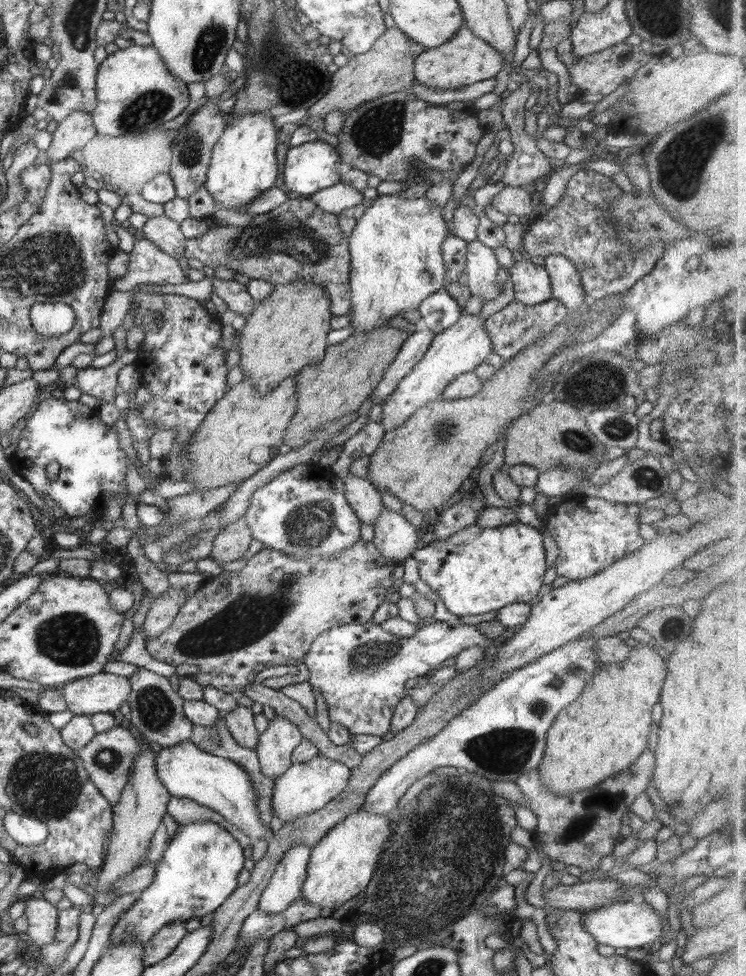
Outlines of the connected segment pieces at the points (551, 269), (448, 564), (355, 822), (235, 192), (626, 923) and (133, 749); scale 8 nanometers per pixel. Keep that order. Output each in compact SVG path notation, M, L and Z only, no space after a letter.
M549 254L544 257L543 267L550 275L552 296L558 299L568 310L587 302L587 295L582 286L577 268L562 255Z
M512 521L494 528L482 528L476 524L458 530L446 539L436 540L418 548L413 553L418 561L420 578L432 591L436 591L448 611L459 619L472 614L500 611L515 603L532 603L543 584L547 570L543 537L538 529L520 521Z
M358 809L344 817L311 848L307 864L307 874L301 896L320 907L339 908L347 900L365 890L374 876L378 860L384 856L384 842L392 834L392 818L384 813L368 813Z
M268 113L247 116L228 115L223 133L211 153L211 162L204 185L212 197L226 209L239 211L246 203L274 187L278 178L275 118Z
M646 899L632 900L628 902L616 902L591 910L583 917L586 931L596 939L597 943L608 944L616 948L647 949L654 940L658 940L662 934L662 916Z
M120 721L116 727L100 734L96 733L94 738L77 752L90 780L100 793L110 801L112 808L114 808L114 803L120 801L120 793L122 793L124 785L128 784L128 777L130 777L134 759L138 755L138 749L140 749L140 742L135 731Z

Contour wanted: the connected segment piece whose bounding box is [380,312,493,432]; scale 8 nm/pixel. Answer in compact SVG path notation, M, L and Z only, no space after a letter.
M464 312L450 328L436 334L420 363L398 382L396 390L382 403L380 424L384 427L384 432L402 423L406 424L406 419L414 414L414 411L434 399L440 399L450 381L473 371L476 366L486 361L486 357L493 351L490 335L486 331L486 320L481 313L470 315Z

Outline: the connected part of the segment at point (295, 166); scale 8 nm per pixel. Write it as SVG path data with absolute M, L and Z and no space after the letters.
M316 140L290 147L282 178L291 195L308 198L319 190L341 182L343 169L335 148L324 141Z

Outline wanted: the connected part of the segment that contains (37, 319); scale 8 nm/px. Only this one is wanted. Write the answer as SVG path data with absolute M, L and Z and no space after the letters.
M36 302L29 312L32 326L40 337L66 334L72 327L72 314L63 302Z

